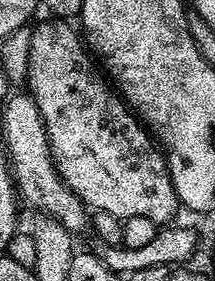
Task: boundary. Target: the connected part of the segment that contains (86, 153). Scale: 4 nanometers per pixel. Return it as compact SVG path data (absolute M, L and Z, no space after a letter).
M51 22L55 23L35 23L30 28L31 40L25 83L26 86L31 86L28 87L29 94L35 99L37 109L45 121L49 149L59 176L66 181L68 189L72 190L88 208L113 213L120 221L129 217L149 217L149 221L163 225L174 220L171 218L174 217L175 210L180 210L181 204L173 189L171 170L167 167L164 152L157 146L148 128L136 118L131 108L113 90L112 84L89 54L80 32L76 28L75 32L67 24L70 22Z

